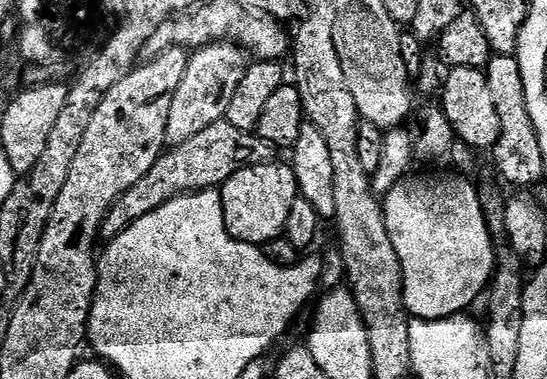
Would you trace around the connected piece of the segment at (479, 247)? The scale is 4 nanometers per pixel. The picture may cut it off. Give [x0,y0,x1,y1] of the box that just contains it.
[382,171,496,321]

